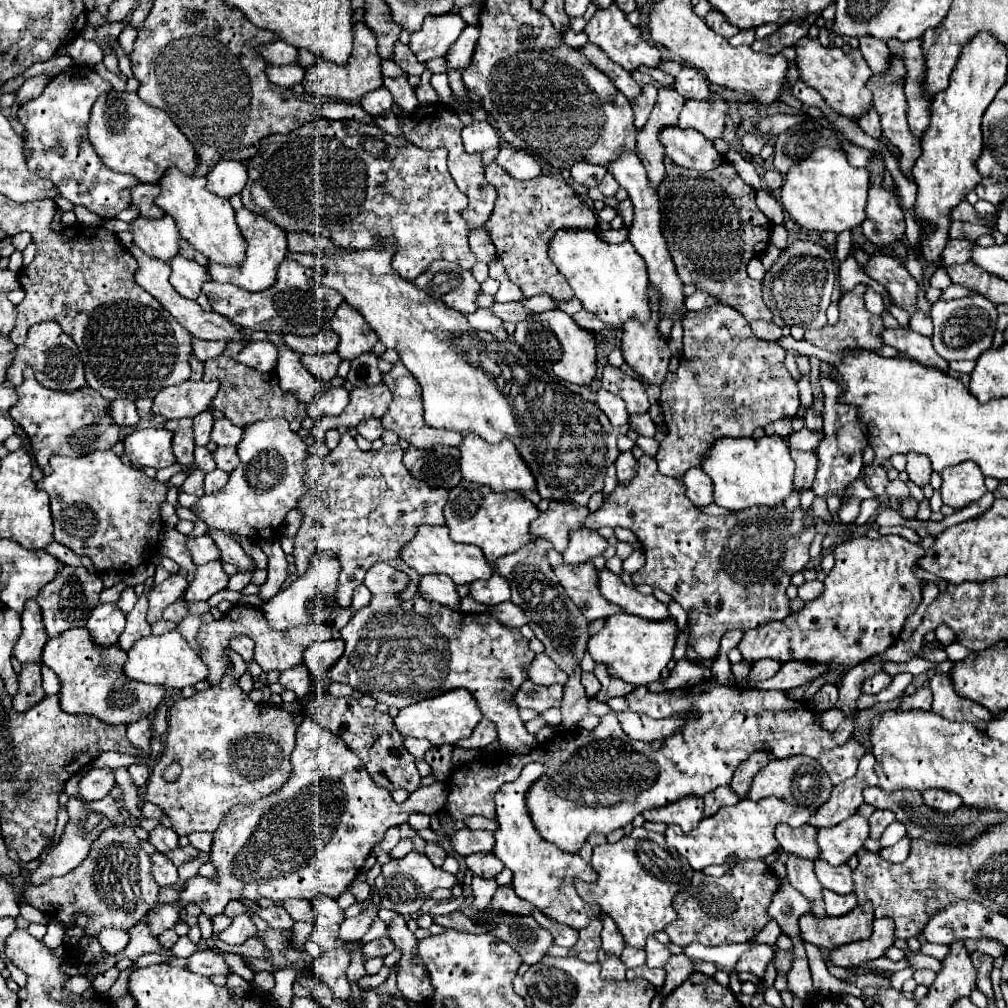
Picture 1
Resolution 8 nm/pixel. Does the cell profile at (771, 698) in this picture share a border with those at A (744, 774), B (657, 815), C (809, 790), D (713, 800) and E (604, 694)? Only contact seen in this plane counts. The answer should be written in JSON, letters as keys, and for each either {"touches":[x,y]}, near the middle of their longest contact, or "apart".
{"A":{"touches":[746,760]},"B":{"touches":[672,802]},"C":{"touches":[814,759]},"D":{"touches":[714,789]},"E":{"touches":[631,690]}}

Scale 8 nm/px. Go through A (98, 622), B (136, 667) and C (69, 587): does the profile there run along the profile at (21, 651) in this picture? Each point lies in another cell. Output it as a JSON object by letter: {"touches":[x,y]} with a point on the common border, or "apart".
{"A":"apart","B":"apart","C":{"touches":[42,618]}}

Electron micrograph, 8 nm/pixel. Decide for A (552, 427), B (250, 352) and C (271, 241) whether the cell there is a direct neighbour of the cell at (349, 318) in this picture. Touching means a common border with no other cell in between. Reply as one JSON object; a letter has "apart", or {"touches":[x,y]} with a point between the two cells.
{"A":{"touches":[363,318]},"B":"apart","C":"apart"}

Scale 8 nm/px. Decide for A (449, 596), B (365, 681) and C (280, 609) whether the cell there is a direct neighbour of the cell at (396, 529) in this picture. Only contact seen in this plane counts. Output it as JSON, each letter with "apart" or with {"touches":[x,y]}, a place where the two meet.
{"A":{"touches":[418,584]},"B":{"touches":[392,567]},"C":{"touches":[338,572]}}

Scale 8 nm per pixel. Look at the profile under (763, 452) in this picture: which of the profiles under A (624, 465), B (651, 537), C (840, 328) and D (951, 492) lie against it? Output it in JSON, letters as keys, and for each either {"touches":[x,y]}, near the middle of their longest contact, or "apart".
{"A":"apart","B":{"touches":[763,505]},"C":"apart","D":"apart"}

